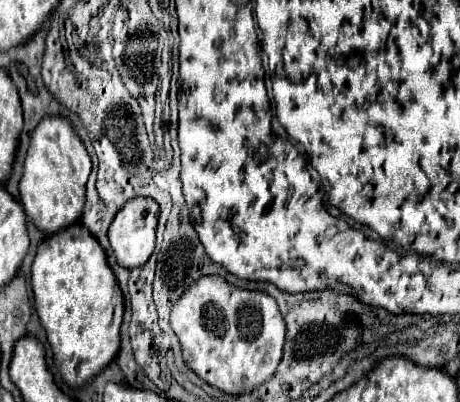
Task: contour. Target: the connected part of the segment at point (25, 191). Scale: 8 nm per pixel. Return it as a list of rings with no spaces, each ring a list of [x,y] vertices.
[[[49,116],[31,134],[29,152],[19,182],[21,204],[27,218],[45,234],[55,234],[79,222],[85,206],[85,184],[91,172],[91,158],[67,118]]]

